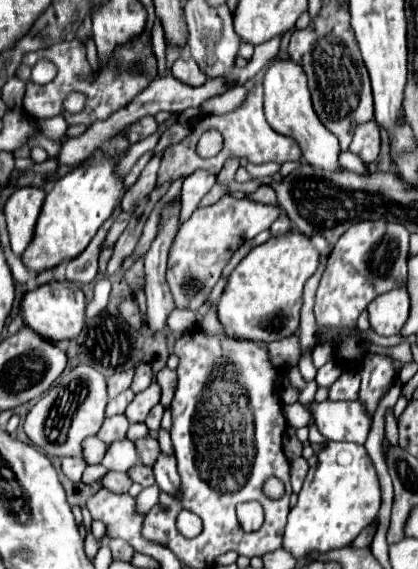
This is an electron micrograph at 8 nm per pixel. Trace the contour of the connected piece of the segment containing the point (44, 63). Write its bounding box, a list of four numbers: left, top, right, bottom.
[31,59,57,85]

